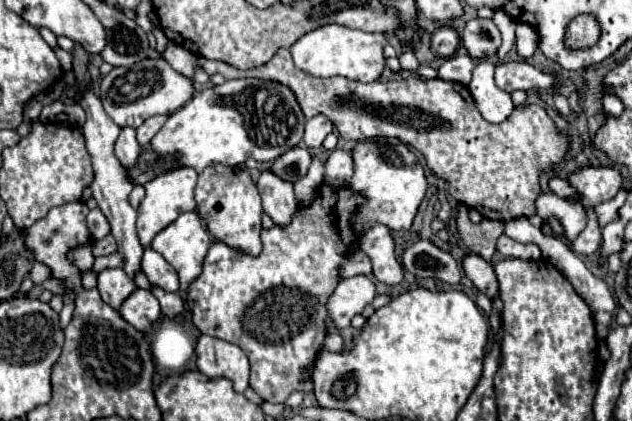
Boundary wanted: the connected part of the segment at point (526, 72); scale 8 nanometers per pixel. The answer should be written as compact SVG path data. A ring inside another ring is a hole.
M515 61L515 63L497 65L495 83L499 89L513 93L517 89L523 89L523 91L551 89L555 79L553 79L553 75L531 67L527 61Z

